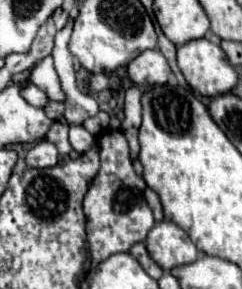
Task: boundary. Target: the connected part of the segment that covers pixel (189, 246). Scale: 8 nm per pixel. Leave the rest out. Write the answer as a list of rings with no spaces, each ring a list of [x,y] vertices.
[[[162,221],[152,227],[146,239],[148,253],[164,269],[170,271],[198,259],[198,249],[190,237],[172,221]]]

